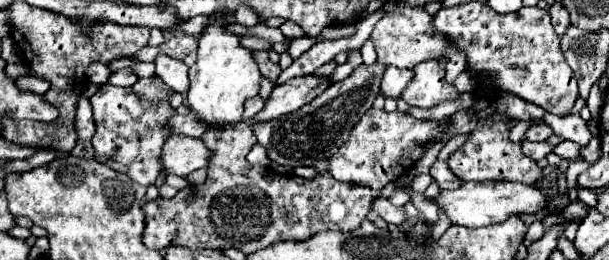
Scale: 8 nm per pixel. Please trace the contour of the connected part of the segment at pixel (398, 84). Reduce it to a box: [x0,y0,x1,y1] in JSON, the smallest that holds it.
[381,67,413,101]

